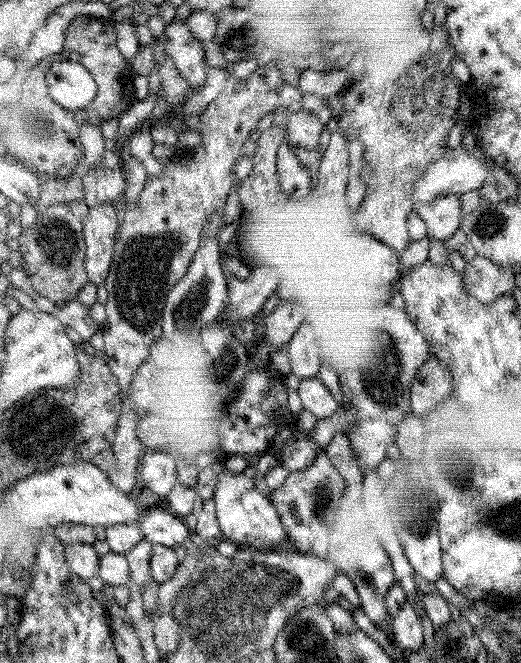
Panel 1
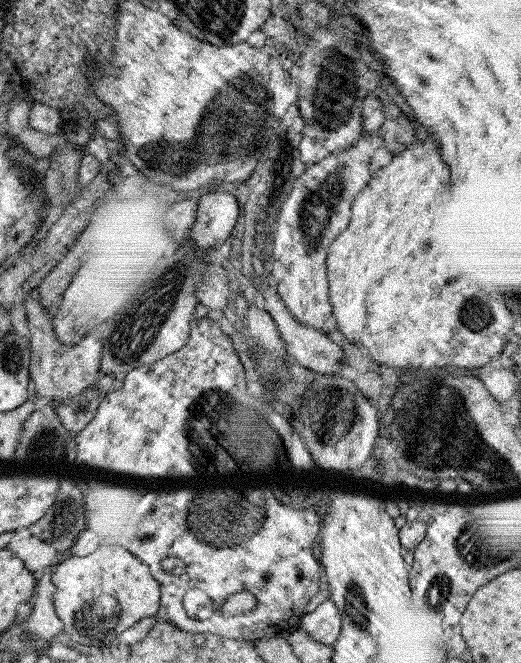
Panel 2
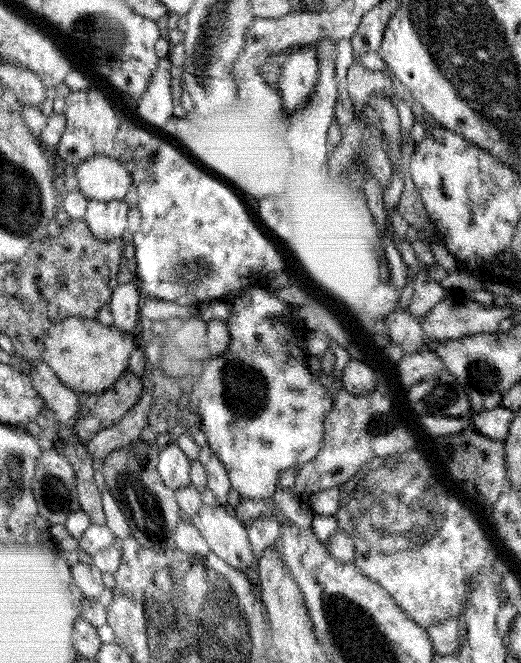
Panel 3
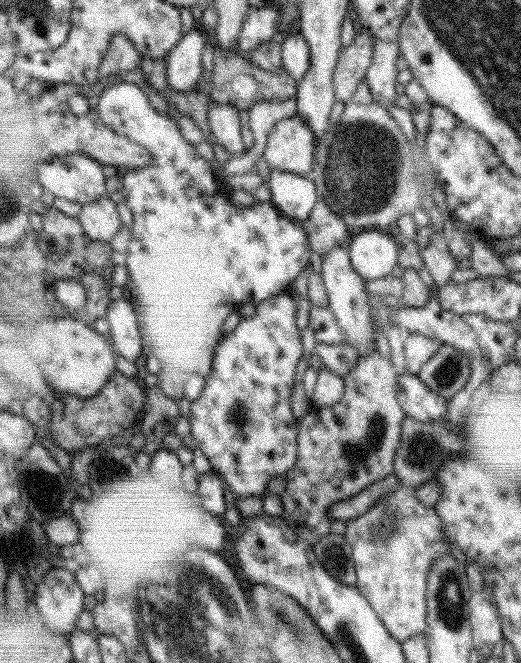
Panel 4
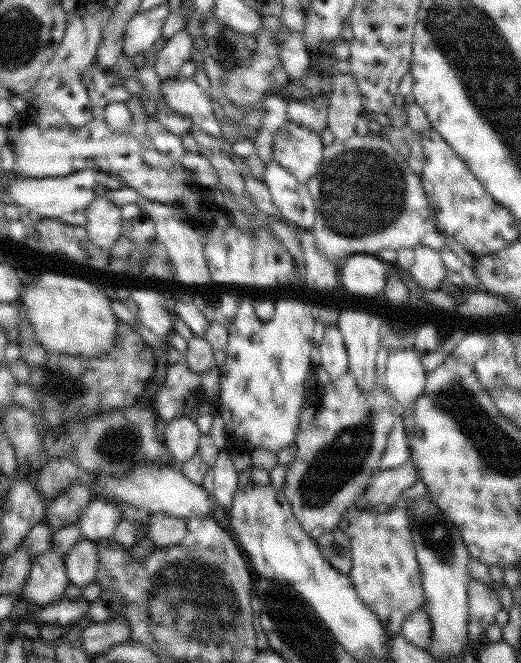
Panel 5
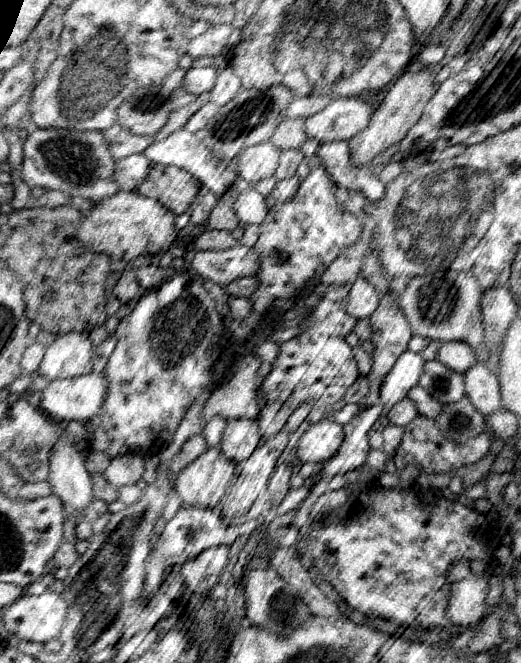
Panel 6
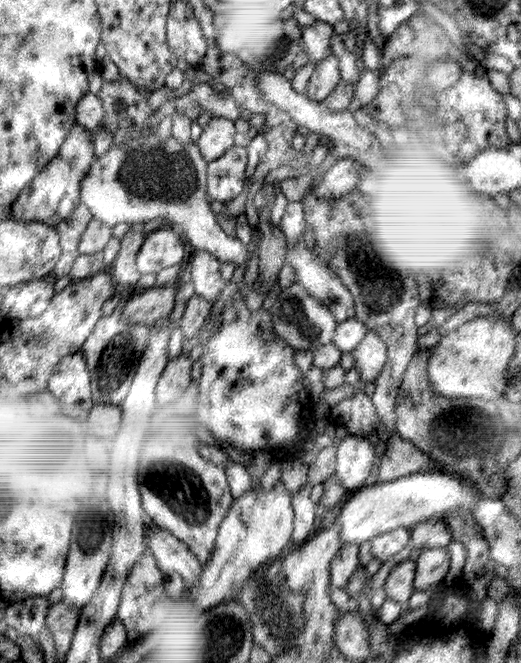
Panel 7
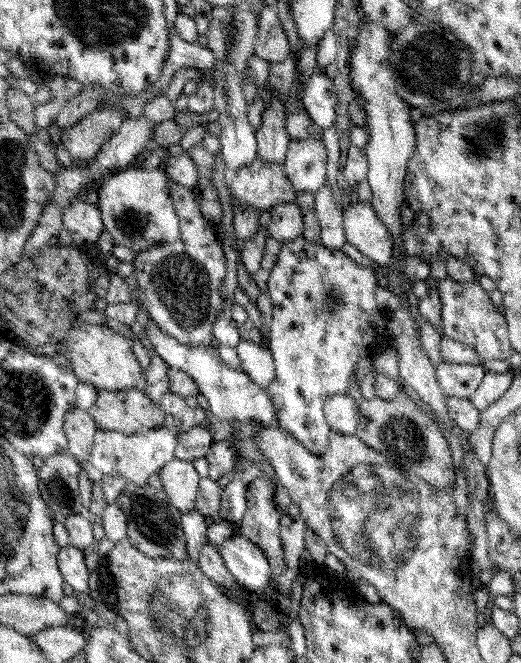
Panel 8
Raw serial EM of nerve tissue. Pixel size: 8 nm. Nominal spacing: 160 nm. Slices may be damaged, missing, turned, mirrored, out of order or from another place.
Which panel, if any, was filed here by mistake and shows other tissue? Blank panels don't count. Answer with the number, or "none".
2

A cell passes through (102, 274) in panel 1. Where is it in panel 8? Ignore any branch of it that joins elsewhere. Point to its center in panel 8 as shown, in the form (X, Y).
(83, 222)

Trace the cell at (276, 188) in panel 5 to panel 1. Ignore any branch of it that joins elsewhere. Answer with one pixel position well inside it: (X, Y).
(292, 177)

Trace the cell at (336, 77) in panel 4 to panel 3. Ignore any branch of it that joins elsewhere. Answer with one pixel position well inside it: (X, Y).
(372, 29)

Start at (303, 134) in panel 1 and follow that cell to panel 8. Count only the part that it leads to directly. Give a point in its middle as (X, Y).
(262, 185)

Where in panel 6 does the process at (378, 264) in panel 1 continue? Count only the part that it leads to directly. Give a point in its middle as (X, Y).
(323, 438)

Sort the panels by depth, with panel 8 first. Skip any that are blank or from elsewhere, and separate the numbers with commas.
8, 6, 3, 4, 5, 7, 1

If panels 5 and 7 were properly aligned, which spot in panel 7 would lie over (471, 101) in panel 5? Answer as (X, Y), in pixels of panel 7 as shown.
(45, 84)

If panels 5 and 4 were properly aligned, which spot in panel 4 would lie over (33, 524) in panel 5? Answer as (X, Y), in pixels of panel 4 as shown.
(51, 538)

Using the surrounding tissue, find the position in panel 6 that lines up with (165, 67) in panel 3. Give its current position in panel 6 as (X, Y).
(65, 547)

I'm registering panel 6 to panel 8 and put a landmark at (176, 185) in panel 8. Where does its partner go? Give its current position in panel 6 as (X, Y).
(123, 432)

